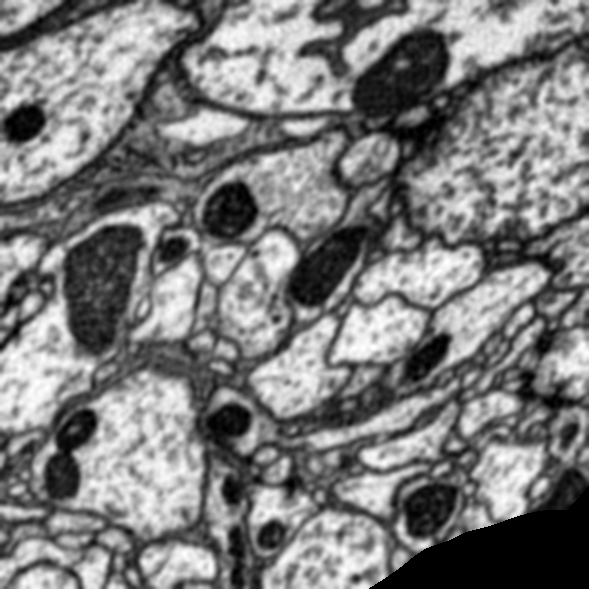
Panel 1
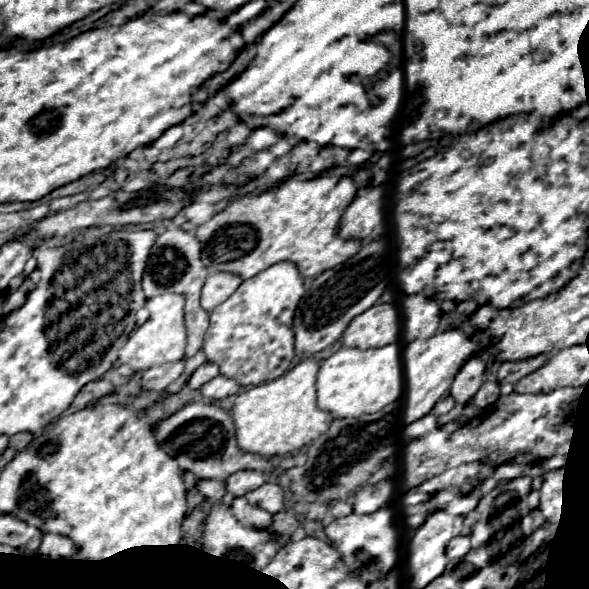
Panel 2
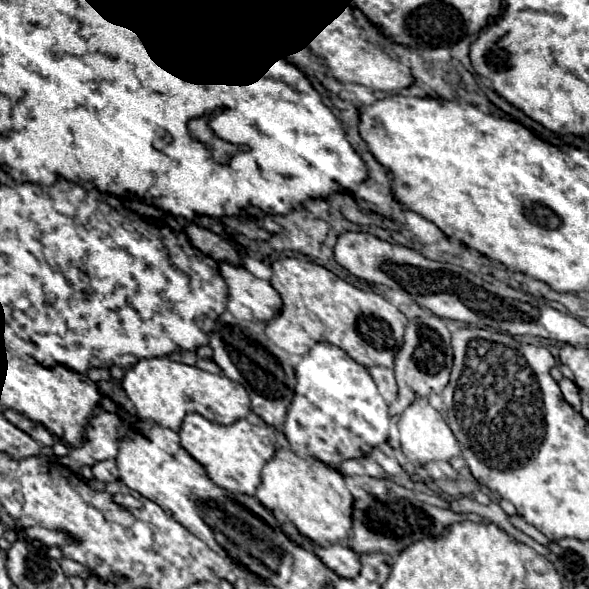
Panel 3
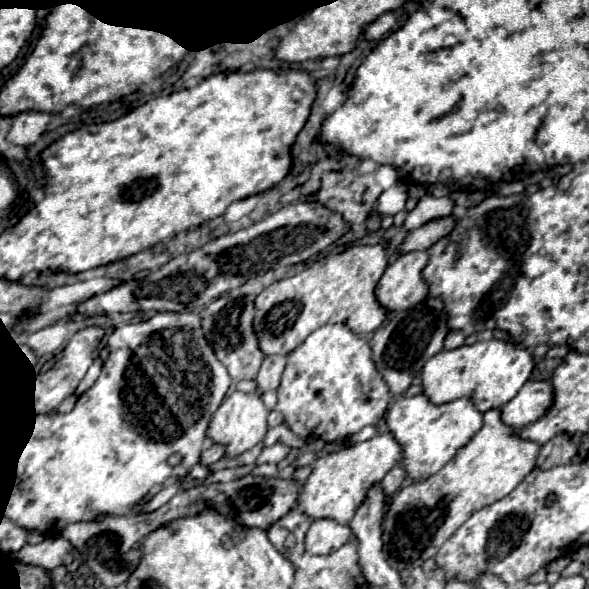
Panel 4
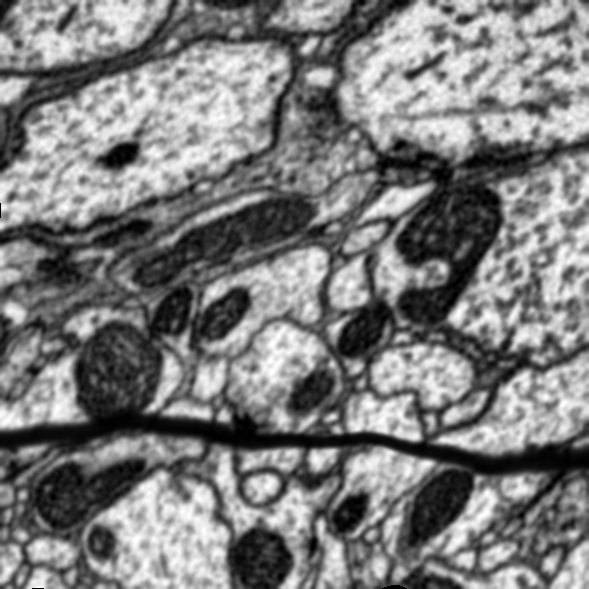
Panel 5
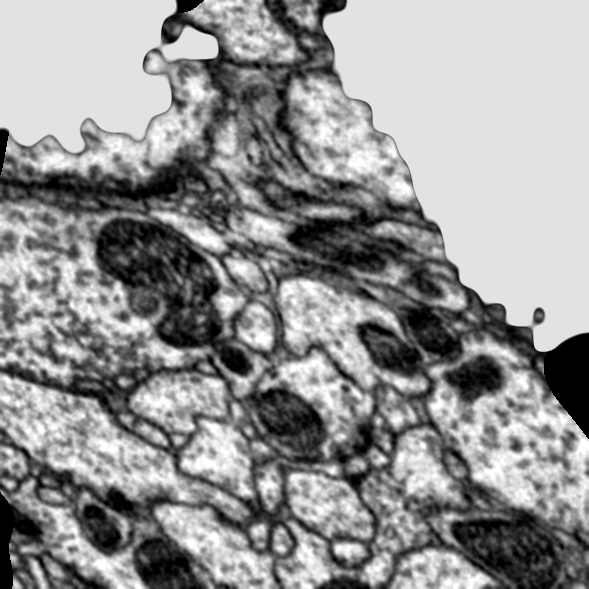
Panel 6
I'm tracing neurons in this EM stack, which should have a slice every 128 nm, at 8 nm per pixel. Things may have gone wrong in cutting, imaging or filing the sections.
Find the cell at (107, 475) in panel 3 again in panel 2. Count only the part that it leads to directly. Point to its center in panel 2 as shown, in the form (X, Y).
(445, 402)

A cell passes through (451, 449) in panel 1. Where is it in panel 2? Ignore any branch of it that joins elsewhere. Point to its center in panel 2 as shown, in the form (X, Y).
(451, 480)

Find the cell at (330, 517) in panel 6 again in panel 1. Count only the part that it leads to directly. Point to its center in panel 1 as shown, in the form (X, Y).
(296, 381)

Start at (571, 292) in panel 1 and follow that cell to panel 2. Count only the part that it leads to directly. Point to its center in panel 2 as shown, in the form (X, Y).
(508, 373)

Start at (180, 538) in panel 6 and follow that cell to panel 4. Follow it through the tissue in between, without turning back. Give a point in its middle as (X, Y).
(494, 461)

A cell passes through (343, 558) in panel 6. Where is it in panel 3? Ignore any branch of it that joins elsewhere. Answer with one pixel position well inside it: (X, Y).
(338, 559)

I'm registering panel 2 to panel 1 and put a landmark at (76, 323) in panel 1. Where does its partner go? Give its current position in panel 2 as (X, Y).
(63, 329)

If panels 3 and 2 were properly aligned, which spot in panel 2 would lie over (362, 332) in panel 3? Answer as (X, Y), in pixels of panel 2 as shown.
(238, 251)

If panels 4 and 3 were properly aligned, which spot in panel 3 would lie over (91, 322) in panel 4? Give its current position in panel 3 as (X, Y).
(575, 343)

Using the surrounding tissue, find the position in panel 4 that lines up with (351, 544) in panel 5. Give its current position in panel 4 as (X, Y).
(408, 581)

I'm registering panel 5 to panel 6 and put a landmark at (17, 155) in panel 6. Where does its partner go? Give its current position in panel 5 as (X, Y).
(575, 119)

